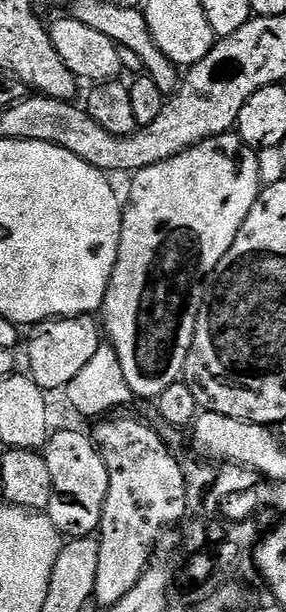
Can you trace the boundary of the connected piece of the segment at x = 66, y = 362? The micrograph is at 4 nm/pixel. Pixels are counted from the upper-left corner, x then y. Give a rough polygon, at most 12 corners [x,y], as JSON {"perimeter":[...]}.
{"perimeter":[[97,317],[29,331],[29,377],[62,392],[104,343]]}

